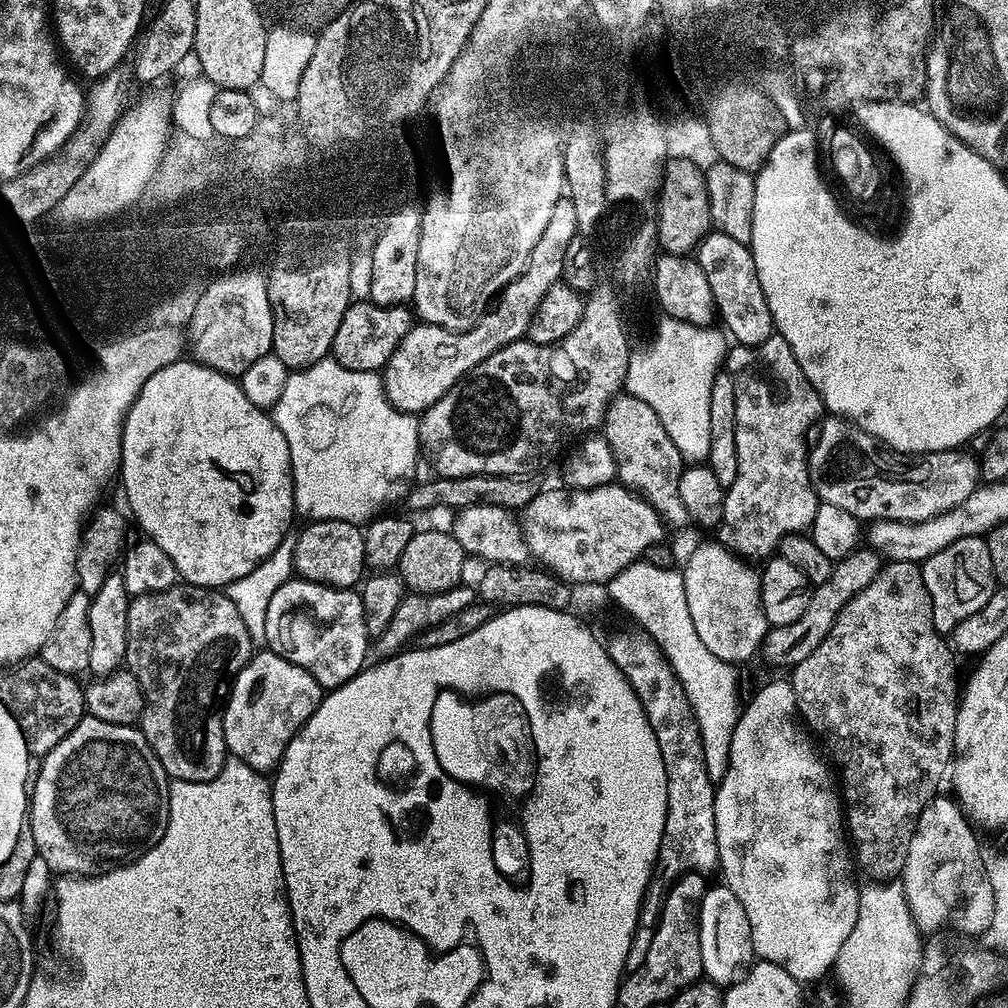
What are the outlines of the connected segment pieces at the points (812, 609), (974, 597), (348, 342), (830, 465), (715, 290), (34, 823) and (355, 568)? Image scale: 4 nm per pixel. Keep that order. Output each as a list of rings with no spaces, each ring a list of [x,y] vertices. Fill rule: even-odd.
[[[868,546],[861,547],[851,556],[847,556],[845,560],[839,561],[833,567],[832,576],[828,581],[815,585],[808,605],[804,607],[804,612],[798,618],[798,622],[790,622],[781,628],[769,627],[768,633],[764,636],[762,656],[765,656],[772,664],[788,664],[787,666],[798,665],[806,658],[810,658],[810,654],[814,654],[814,650],[818,650],[822,638],[826,638],[826,634],[830,634],[830,630],[841,612],[848,607],[849,602],[859,592],[866,590],[874,582],[881,567],[881,554]]]
[[[984,536],[958,538],[958,542],[950,542],[938,554],[926,558],[920,564],[922,582],[926,582],[926,594],[930,594],[930,606],[934,626],[942,634],[950,634],[962,622],[962,618],[970,618],[977,610],[982,610],[990,599],[990,594],[998,587],[994,565],[990,563],[988,541]]]
[[[371,302],[356,303],[349,303],[342,326],[338,326],[338,334],[334,334],[331,355],[342,366],[355,372],[380,372],[412,329],[413,313],[404,306],[383,308]]]
[[[829,415],[821,419],[815,436],[808,450],[808,474],[817,501],[820,504],[838,506],[838,510],[854,514],[861,522],[901,520],[903,524],[917,524],[923,520],[930,520],[966,502],[966,498],[974,494],[974,490],[982,480],[977,457],[967,456],[964,450],[951,448],[941,452],[919,454],[896,452],[888,445],[881,444],[870,434],[866,434],[866,430],[838,416]]]
[[[712,230],[695,249],[694,259],[702,266],[706,282],[710,282],[710,294],[716,303],[716,316],[721,320],[723,331],[740,346],[753,348],[766,342],[766,338],[774,334],[774,325],[770,306],[766,306],[766,298],[758,282],[751,247]]]
[[[85,715],[40,761],[30,788],[30,839],[49,869],[53,873],[60,872],[56,874],[90,876],[105,866],[136,860],[166,834],[170,814],[169,783],[162,762],[158,762],[154,750],[150,750],[139,727],[102,722]]]
[[[318,520],[307,525],[304,533],[296,539],[295,571],[303,579],[313,580],[315,584],[326,584],[330,588],[355,589],[365,579],[366,546],[363,531],[357,525],[345,520]]]

